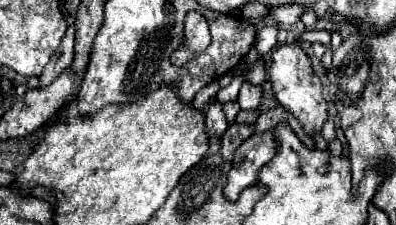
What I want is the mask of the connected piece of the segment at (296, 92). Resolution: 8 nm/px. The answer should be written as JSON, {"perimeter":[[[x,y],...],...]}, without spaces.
{"perimeter":[[[285,44],[277,46],[271,52],[269,80],[273,84],[275,98],[279,98],[279,104],[285,110],[289,110],[289,114],[293,114],[297,118],[297,122],[301,124],[305,134],[309,134],[315,140],[329,116],[327,116],[327,102],[323,98],[323,86],[321,86],[319,76],[313,70],[311,58],[299,46],[285,46]]]}

